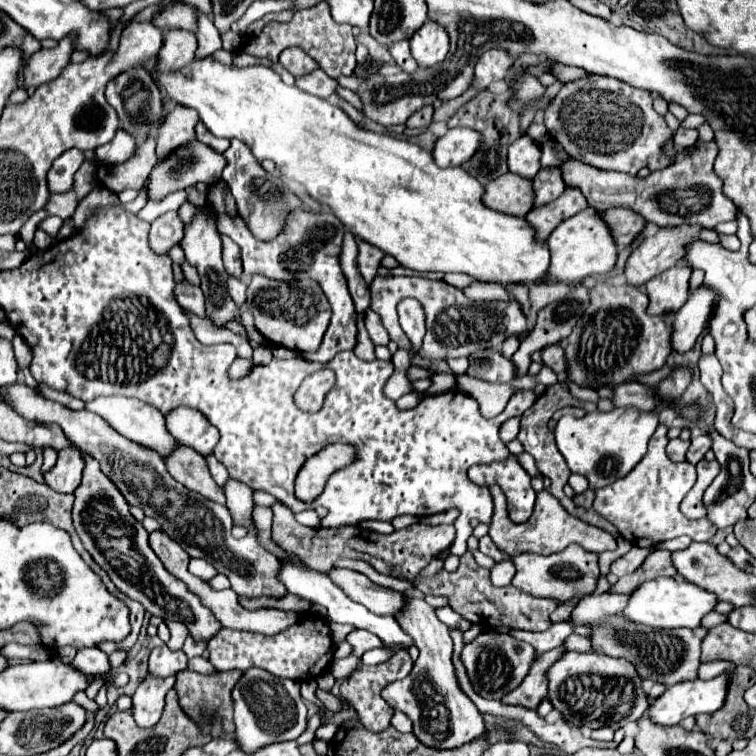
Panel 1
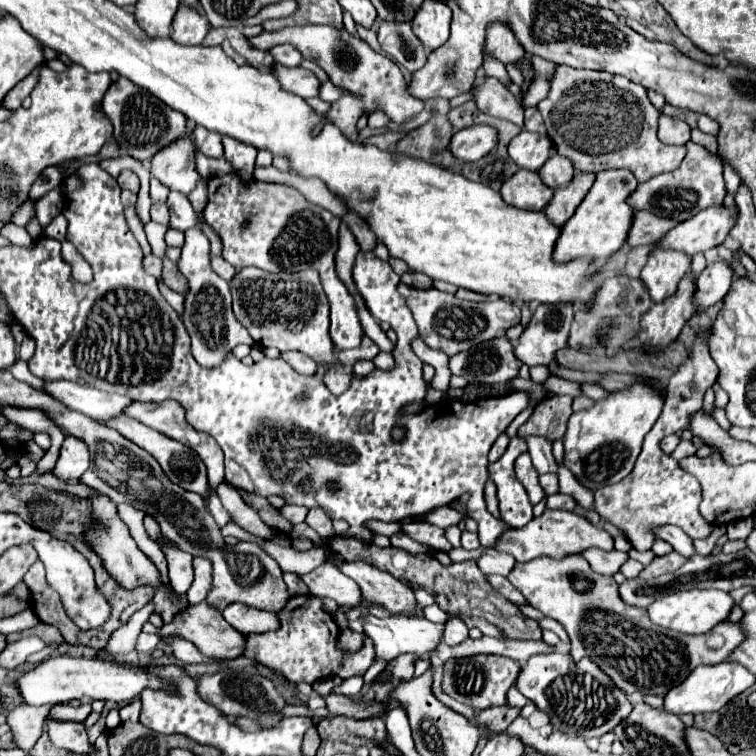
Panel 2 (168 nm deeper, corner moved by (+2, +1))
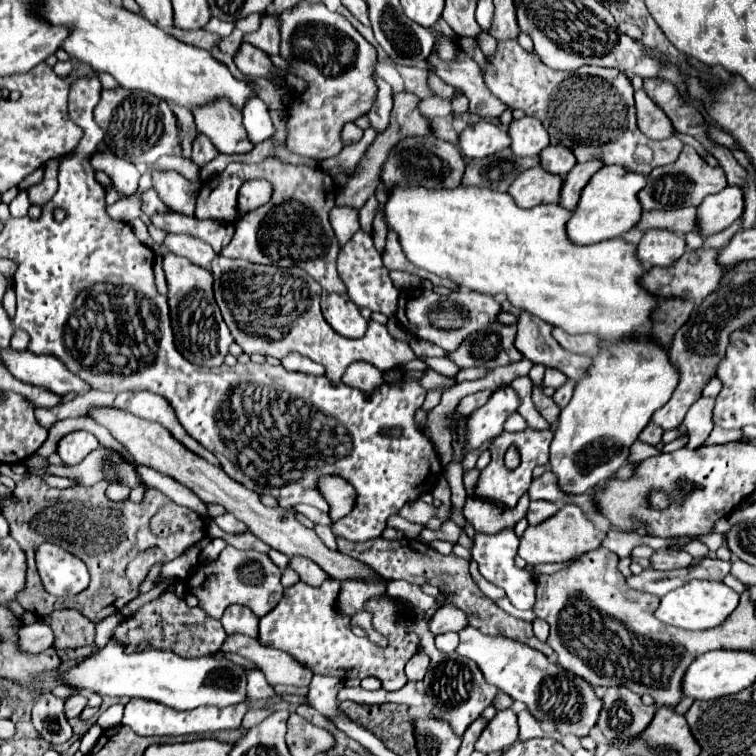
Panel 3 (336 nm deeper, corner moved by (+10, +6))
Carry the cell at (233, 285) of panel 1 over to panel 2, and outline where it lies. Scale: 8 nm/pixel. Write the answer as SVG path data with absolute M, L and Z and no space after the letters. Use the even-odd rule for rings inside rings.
M212 257L212 269L222 277L222 279L226 279L228 283L234 279L234 275L236 275L236 269L226 261L226 259L222 259L222 257Z

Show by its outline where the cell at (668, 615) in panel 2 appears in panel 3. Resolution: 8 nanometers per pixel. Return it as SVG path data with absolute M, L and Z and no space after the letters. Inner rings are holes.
M692 580L686 582L684 586L668 592L662 602L660 608L656 610L656 618L660 618L662 622L670 624L670 626L678 626L684 630L708 630L708 628L716 628L720 626L738 606L740 596L728 588L724 582L712 582L712 580Z

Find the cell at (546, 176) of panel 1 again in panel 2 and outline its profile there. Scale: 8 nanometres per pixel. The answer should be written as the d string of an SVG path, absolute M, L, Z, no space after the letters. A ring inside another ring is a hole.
M554 153L538 171L542 183L546 183L550 189L558 189L558 187L566 187L572 177L574 177L574 167L570 163L570 159L564 159L562 155Z

